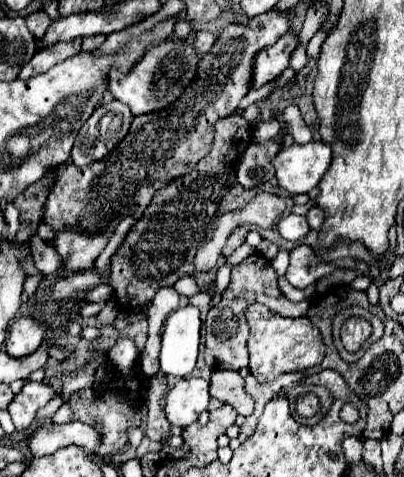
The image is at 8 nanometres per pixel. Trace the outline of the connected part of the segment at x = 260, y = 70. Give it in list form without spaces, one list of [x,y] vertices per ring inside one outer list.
[[[287,33],[275,45],[259,51],[257,57],[255,57],[255,65],[253,65],[251,87],[263,87],[265,83],[279,77],[289,67],[291,53],[295,51],[297,45],[299,45],[299,35]]]

